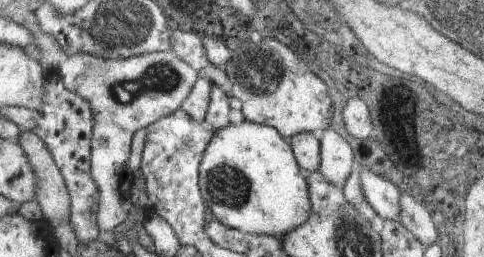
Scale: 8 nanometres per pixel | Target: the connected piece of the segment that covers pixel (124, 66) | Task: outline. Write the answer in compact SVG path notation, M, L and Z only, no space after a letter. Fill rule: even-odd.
M169 50L154 51L151 54L118 60L96 57L92 54L68 55L64 62L59 64L57 73L60 75L66 89L76 92L81 98L88 101L93 112L94 127L93 137L91 138L90 160L91 178L97 185L97 190L100 190L100 196L102 196L100 204L106 204L106 206L100 206L100 208L104 208L104 212L112 212L112 214L97 214L97 222L101 232L113 231L118 224L122 224L128 218L126 210L130 210L130 206L132 206L130 198L112 198L112 196L116 196L120 186L125 186L126 184L130 186L132 184L132 182L129 182L132 174L130 168L128 168L132 136L140 128L147 130L151 125L181 109L197 84L198 72L190 64L186 64L184 59L179 58L174 52ZM114 200L118 202L118 206L110 204Z

